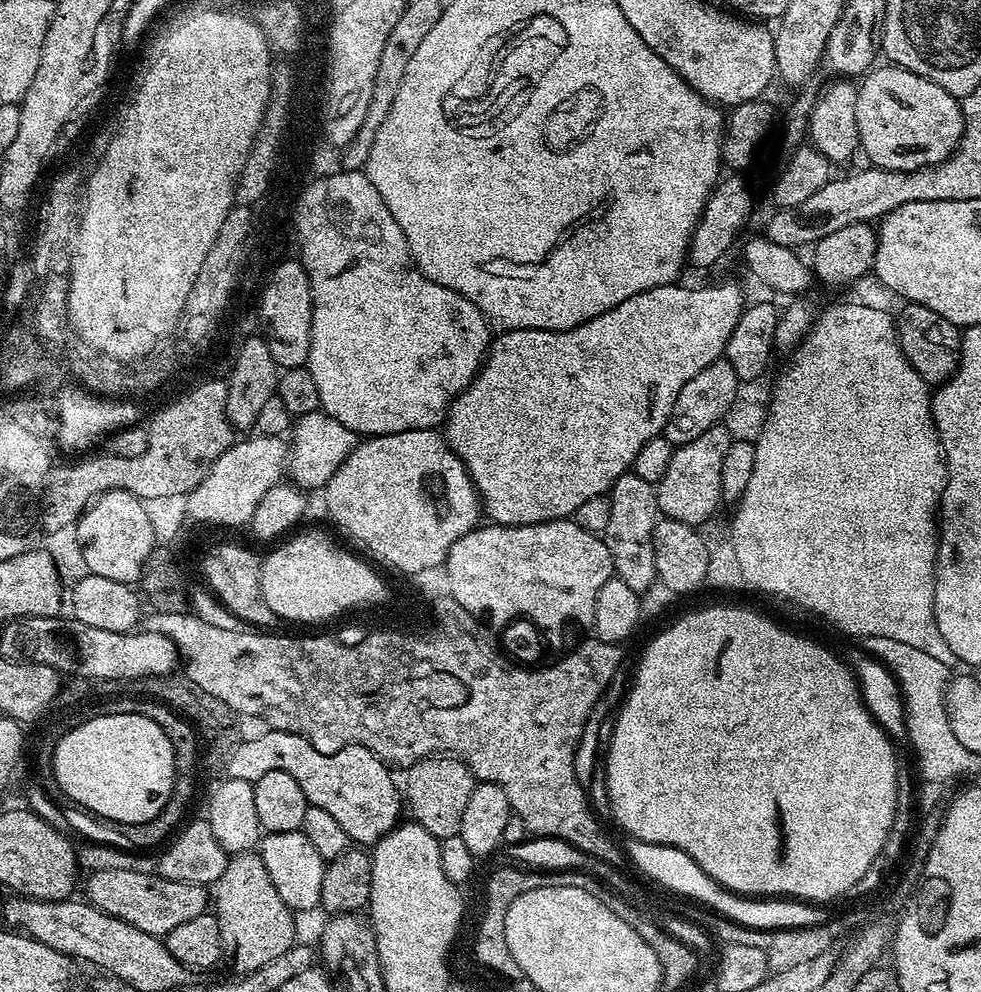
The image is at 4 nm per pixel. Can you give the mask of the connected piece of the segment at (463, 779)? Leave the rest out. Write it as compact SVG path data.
M437 754L419 760L407 769L408 792L406 788L406 808L412 811L411 819L421 824L438 841L451 836L460 835L462 812L466 810L466 802L470 802L470 794L477 786L477 779L471 768L451 754Z

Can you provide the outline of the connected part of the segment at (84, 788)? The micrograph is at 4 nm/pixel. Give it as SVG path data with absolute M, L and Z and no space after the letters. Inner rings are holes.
M110 714L82 722L56 742L51 775L73 805L120 823L141 824L166 806L176 780L170 738L142 714Z

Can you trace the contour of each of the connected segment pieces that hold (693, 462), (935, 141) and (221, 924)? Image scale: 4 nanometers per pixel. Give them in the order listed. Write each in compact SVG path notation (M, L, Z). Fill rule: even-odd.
M718 423L710 426L710 430L698 434L698 438L694 438L694 442L681 444L673 451L670 458L670 470L666 470L666 474L656 485L656 507L661 517L704 526L704 523L715 514L716 507L721 507L722 461L726 458L726 450L730 450L732 442L732 436L727 432L723 423Z
M887 66L871 69L859 81L856 89L856 121L860 135L860 148L868 155L867 163L874 168L885 168L895 172L913 172L941 164L956 149L964 133L964 110L961 101L942 90L930 78L922 78L905 68Z
M255 851L241 852L229 859L226 870L222 872L222 878L218 878L218 882L214 885L214 915L218 922L218 930L222 934L223 959L226 964L228 960L229 966L236 974L257 972L262 966L272 964L274 958L286 954L286 950L290 950L298 940L297 917L292 909L286 906L286 902L282 902L274 882L270 882L270 874L266 874L262 858Z

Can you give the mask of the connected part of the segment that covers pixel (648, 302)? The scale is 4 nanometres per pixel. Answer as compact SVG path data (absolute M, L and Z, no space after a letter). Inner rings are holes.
M684 282L658 286L654 290L646 290L642 294L634 294L634 298L626 298L626 302L618 302L614 310L606 314L598 314L598 318L590 318L590 322L580 324L565 332L550 330L534 330L533 328L513 328L499 333L500 337L491 341L488 355L480 371L467 384L464 391L453 400L448 407L446 417L446 439L457 456L464 461L466 470L476 483L476 491L480 493L483 511L487 519L494 524L541 524L551 520L563 520L575 517L578 506L590 498L598 498L611 493L614 482L631 469L634 458L638 458L638 450L650 442L650 438L661 435L670 418L670 410L674 410L674 401L678 394L698 370L706 370L710 362L721 359L726 342L730 342L730 334L734 334L734 326L746 307L744 292L736 284L704 284L701 288L687 288Z

